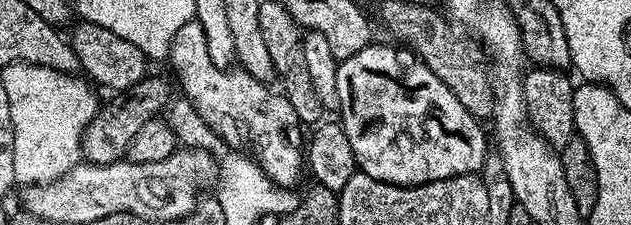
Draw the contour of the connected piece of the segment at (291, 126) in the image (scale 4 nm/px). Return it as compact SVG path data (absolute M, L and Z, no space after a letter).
M196 20L184 23L184 26L176 31L175 38L172 39L168 61L169 64L172 63L172 67L176 71L185 100L193 103L197 113L212 127L213 131L226 139L234 136L240 137L243 133L252 135L252 139L256 143L256 151L254 151L256 159L268 178L279 187L290 189L298 185L296 183L301 173L304 173L304 133L302 137L302 124L285 94L270 91L270 87L265 82L256 80L254 76L248 75L240 67L229 69L216 67L208 55L204 29Z

